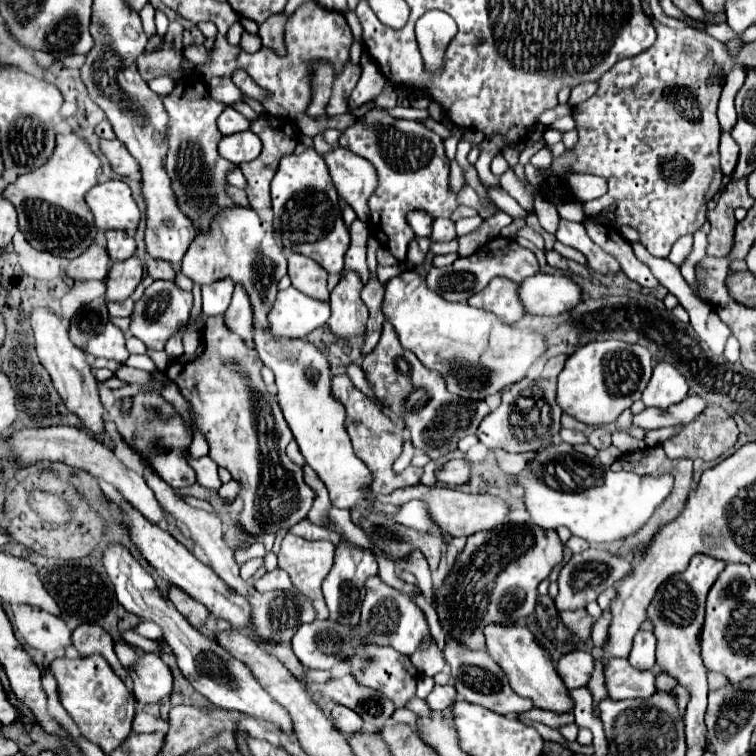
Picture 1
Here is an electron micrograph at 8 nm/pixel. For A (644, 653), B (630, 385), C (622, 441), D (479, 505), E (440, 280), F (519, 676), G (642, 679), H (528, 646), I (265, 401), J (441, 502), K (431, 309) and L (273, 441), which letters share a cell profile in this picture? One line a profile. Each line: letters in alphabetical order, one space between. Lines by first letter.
A
B
C
D J
E
F H
G
I L
K

